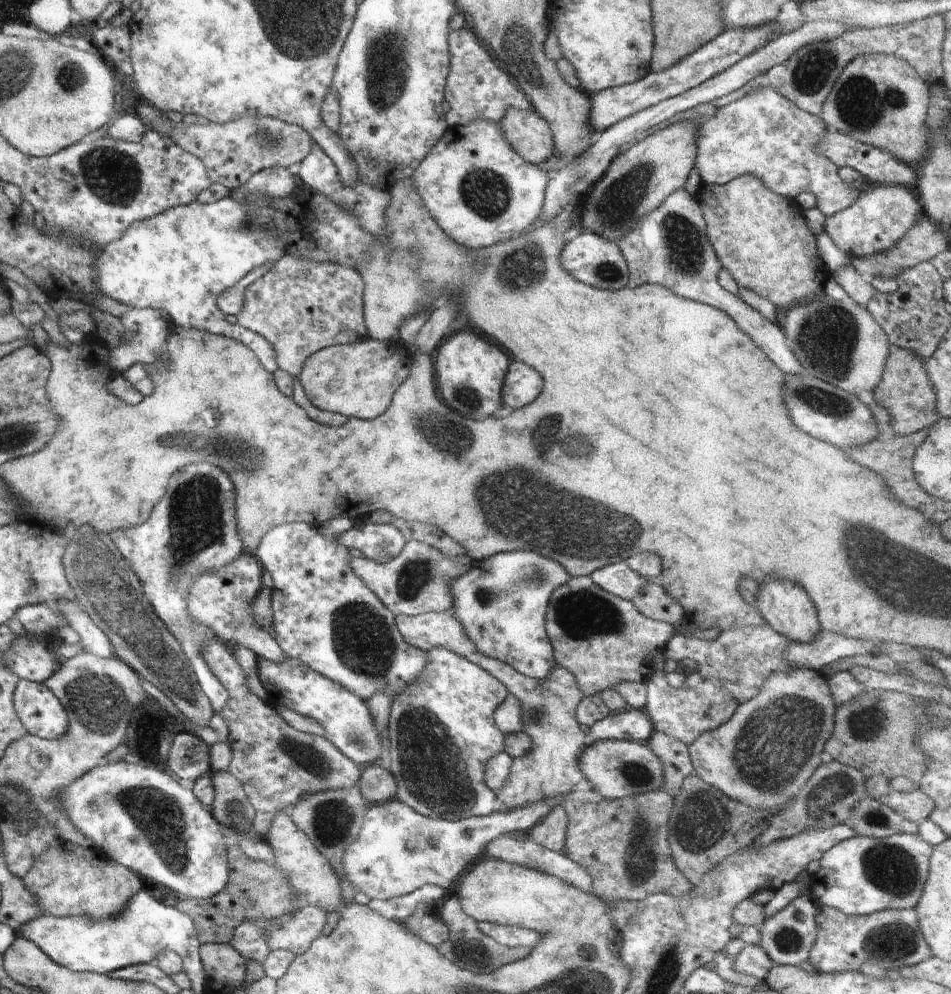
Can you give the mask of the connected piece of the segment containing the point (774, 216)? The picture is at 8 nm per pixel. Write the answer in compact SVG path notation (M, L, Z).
M742 175L723 185L702 185L697 198L701 206L707 228L707 237L724 267L734 277L739 287L756 292L776 308L788 308L798 301L823 292L832 272L828 270L817 249L817 238L805 223L803 210L788 197L771 191L758 177Z

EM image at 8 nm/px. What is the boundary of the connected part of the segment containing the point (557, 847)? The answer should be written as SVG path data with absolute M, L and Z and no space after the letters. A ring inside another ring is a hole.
M561 804L554 805L551 811L530 829L531 840L540 846L562 853L567 837L567 814Z

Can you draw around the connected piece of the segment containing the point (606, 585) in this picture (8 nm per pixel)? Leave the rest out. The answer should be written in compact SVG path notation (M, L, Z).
M624 561L603 566L589 574L589 577L600 588L629 601L648 583Z

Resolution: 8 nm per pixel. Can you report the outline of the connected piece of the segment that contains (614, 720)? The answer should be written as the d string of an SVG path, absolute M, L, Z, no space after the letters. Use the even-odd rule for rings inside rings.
M626 709L595 722L586 733L586 743L597 740L627 740L648 742L655 731L652 719L644 709Z

